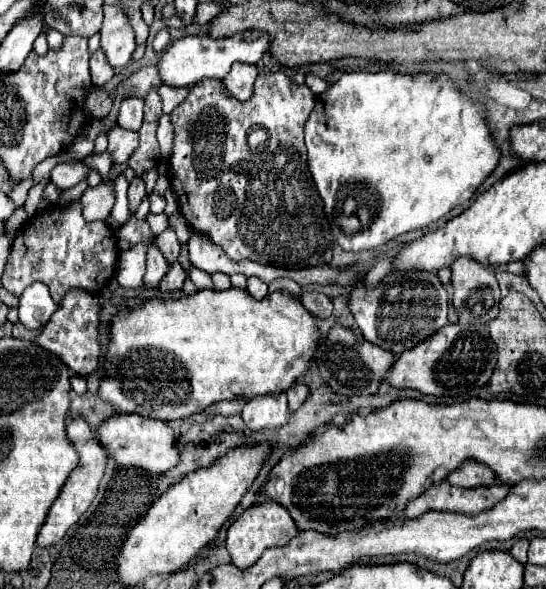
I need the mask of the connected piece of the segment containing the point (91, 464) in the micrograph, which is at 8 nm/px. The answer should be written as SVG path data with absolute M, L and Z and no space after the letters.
M77 418L73 422L67 424L67 436L69 436L69 442L73 442L75 450L79 452L79 464L77 468L69 474L67 478L67 484L61 488L61 494L57 496L57 500L53 502L53 506L49 508L47 512L47 518L45 518L45 524L39 528L39 534L37 534L37 540L35 544L37 546L51 546L55 542L59 542L65 532L79 520L79 516L91 506L95 494L97 494L97 486L101 482L101 476L103 476L103 470L105 470L105 462L107 462L107 454L105 450L99 446L97 438L95 438L95 430L91 426L87 426L85 420Z

